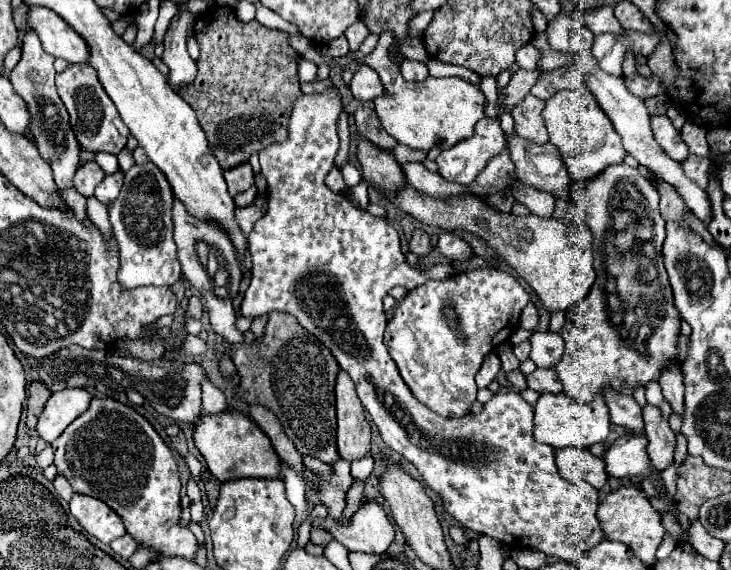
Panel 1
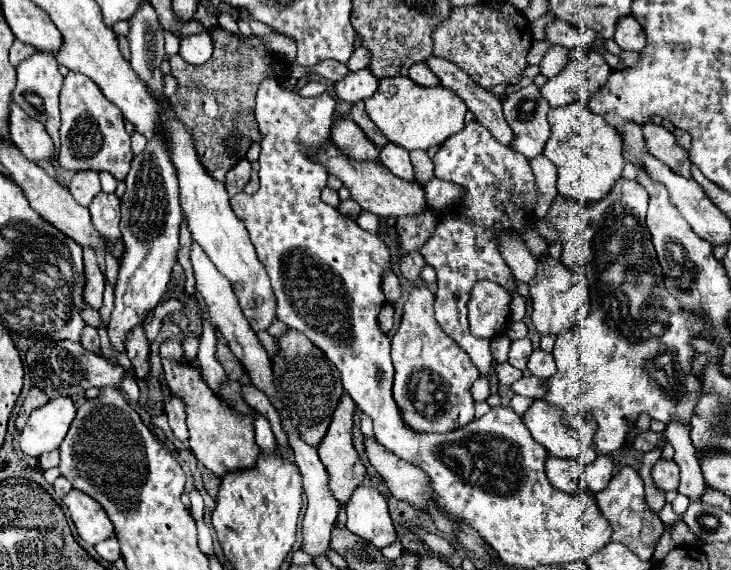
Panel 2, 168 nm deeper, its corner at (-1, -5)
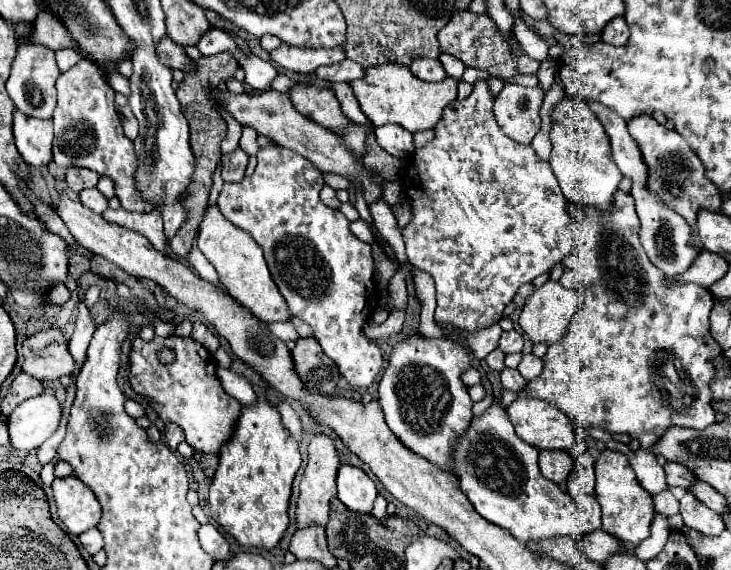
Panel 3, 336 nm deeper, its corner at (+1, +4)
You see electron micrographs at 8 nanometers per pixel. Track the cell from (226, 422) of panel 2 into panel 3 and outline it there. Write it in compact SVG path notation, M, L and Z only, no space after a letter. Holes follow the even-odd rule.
M160 338L144 342L132 340L130 350L130 384L138 394L144 394L152 402L154 410L164 422L176 422L186 434L186 442L200 452L218 454L220 448L234 436L234 426L240 418L242 406L230 394L224 392L216 376L216 358L192 338ZM168 348L174 352L172 364L160 362L160 352Z

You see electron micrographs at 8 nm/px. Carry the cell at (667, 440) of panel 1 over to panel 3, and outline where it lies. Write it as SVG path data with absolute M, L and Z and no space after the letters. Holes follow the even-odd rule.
M666 462L664 464L664 470L666 470L666 482L668 486L682 486L682 488L688 488L690 486L690 480L694 480L694 474L684 466L684 464L678 464L678 462Z

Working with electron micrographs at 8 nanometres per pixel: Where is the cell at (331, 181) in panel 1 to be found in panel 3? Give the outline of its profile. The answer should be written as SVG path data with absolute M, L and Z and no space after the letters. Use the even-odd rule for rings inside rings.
M324 186L324 188L322 188L320 198L322 198L322 202L324 202L326 206L330 206L330 208L338 208L338 206L340 206L340 200L336 198L336 190L330 188L330 186Z

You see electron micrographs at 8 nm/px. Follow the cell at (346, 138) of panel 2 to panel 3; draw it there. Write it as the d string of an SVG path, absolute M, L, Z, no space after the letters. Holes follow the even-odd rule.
M300 84L290 90L290 100L294 102L294 108L304 114L306 118L322 124L324 128L332 132L342 132L348 124L352 124L346 114L340 108L340 102L336 100L334 92L330 88L316 88Z

